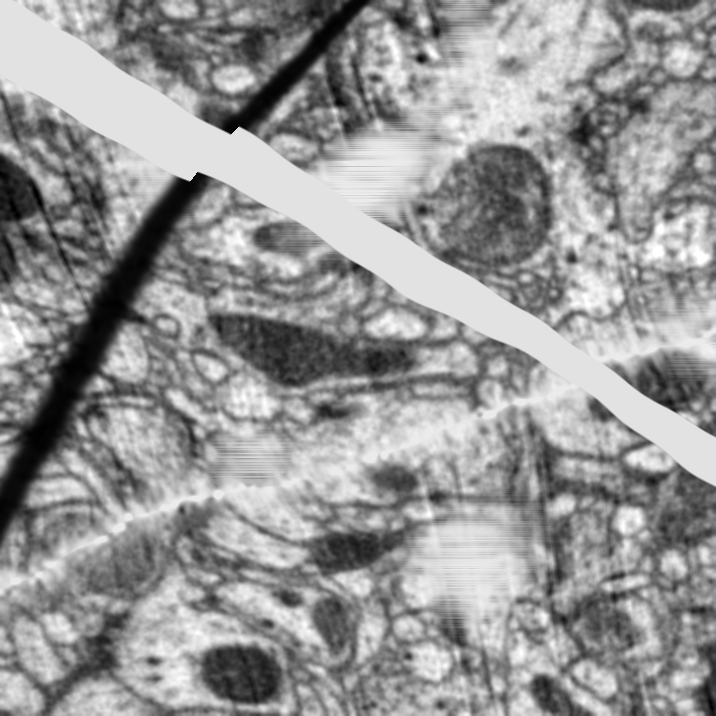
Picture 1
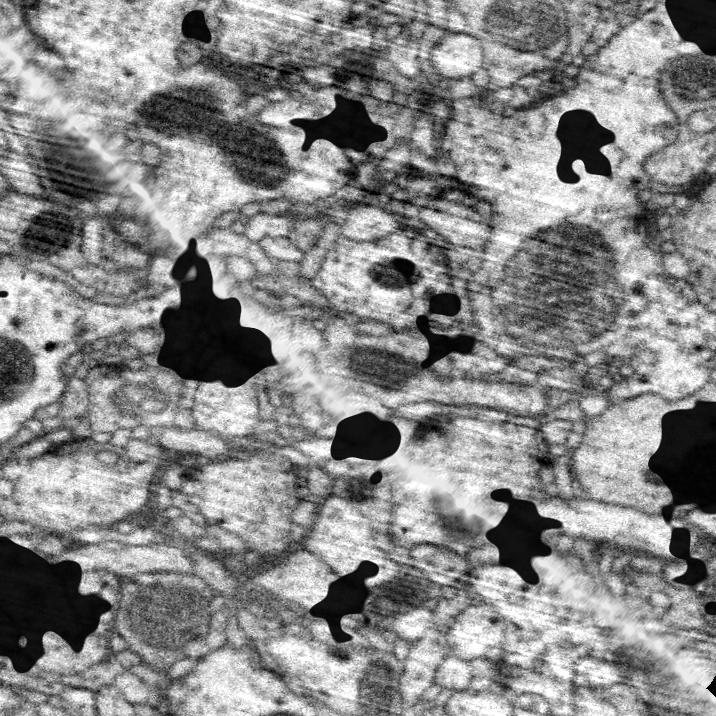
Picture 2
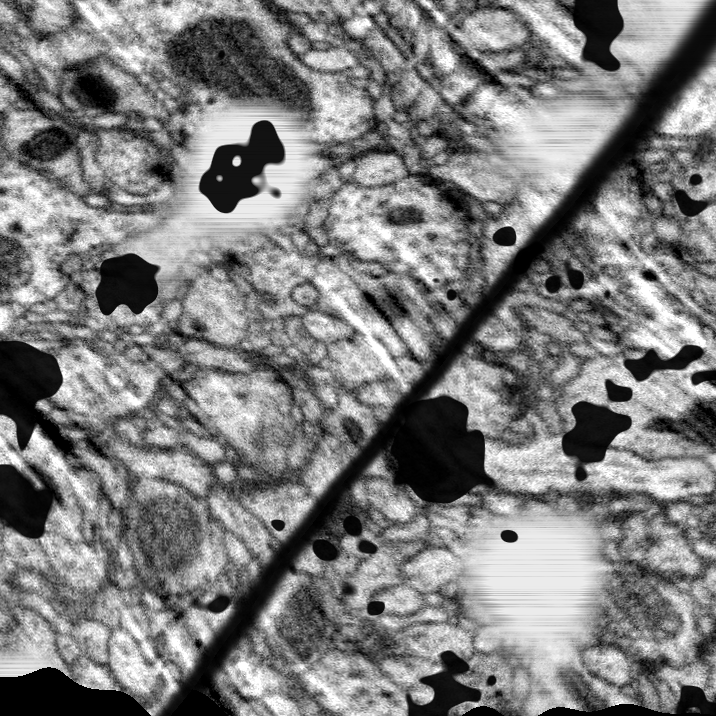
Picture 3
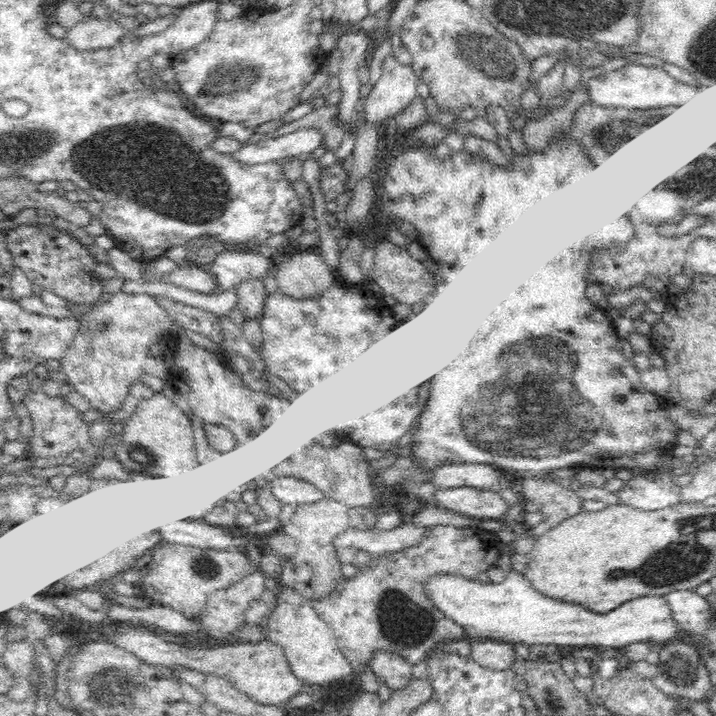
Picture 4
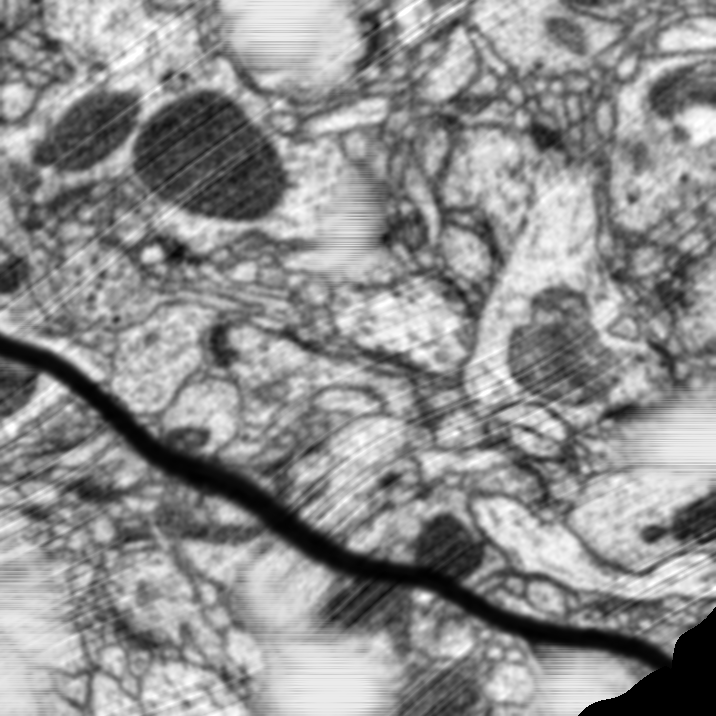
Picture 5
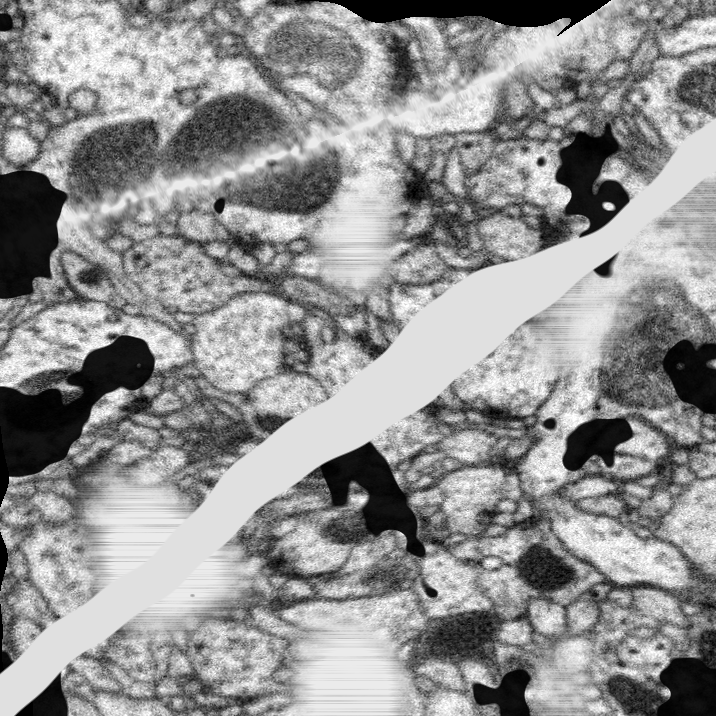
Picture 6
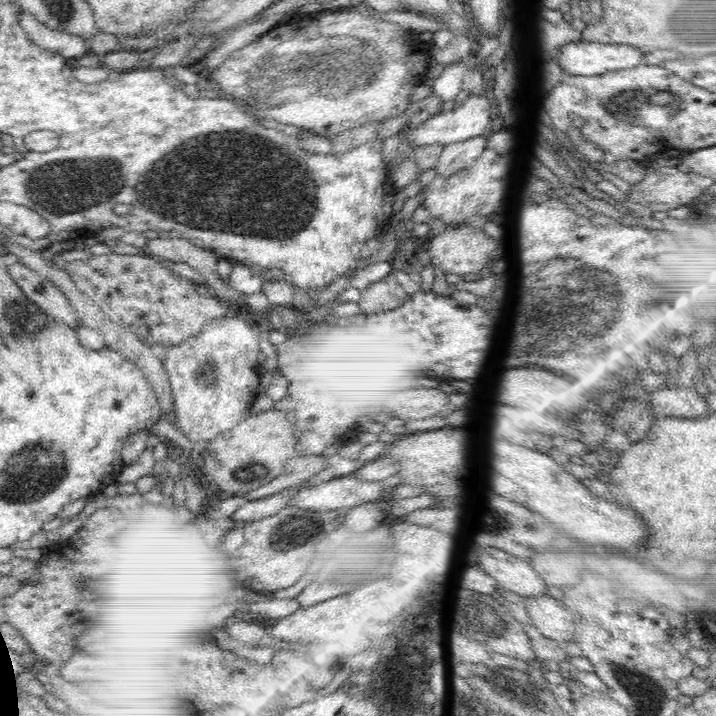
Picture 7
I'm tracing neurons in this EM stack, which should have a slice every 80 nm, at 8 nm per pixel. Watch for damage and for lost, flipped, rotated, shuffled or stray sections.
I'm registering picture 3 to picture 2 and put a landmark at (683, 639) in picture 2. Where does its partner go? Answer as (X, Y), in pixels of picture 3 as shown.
(662, 572)

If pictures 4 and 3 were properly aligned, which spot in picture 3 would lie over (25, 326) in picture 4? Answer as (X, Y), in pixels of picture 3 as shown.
(90, 218)

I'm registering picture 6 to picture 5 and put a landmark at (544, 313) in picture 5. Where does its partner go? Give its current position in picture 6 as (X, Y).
(634, 302)

